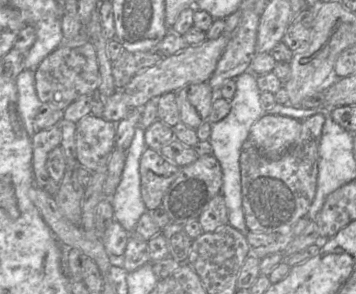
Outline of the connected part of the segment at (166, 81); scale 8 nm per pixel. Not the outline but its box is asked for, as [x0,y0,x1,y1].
[123,34,229,109]

